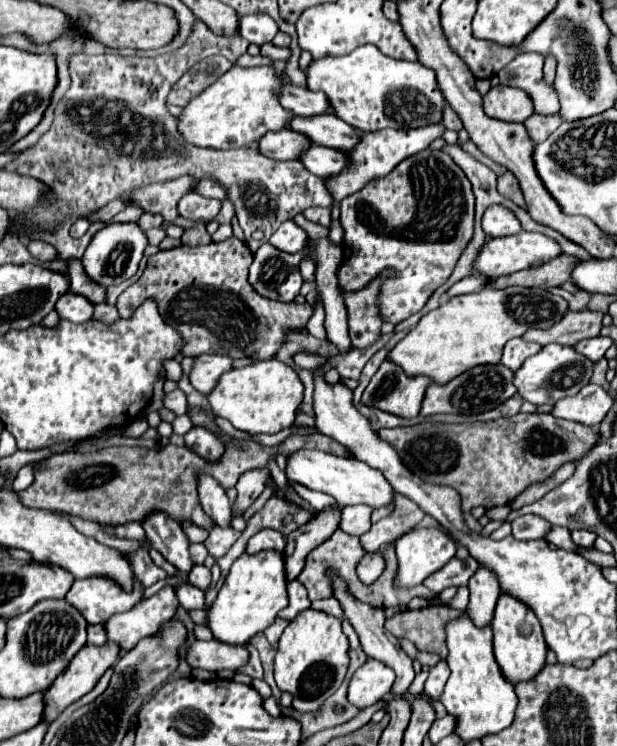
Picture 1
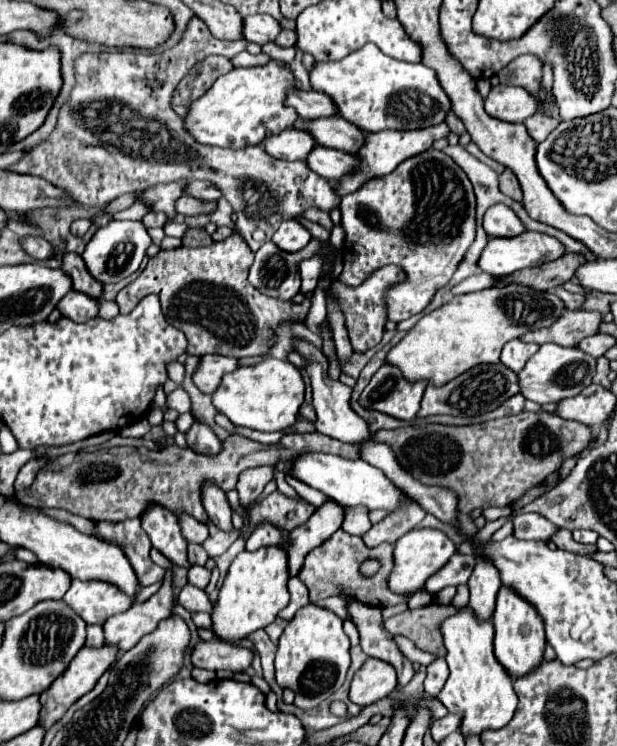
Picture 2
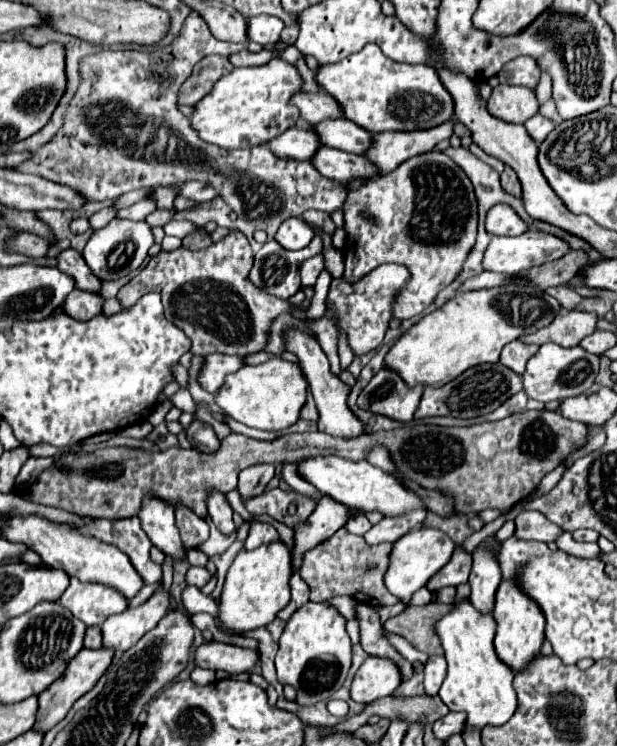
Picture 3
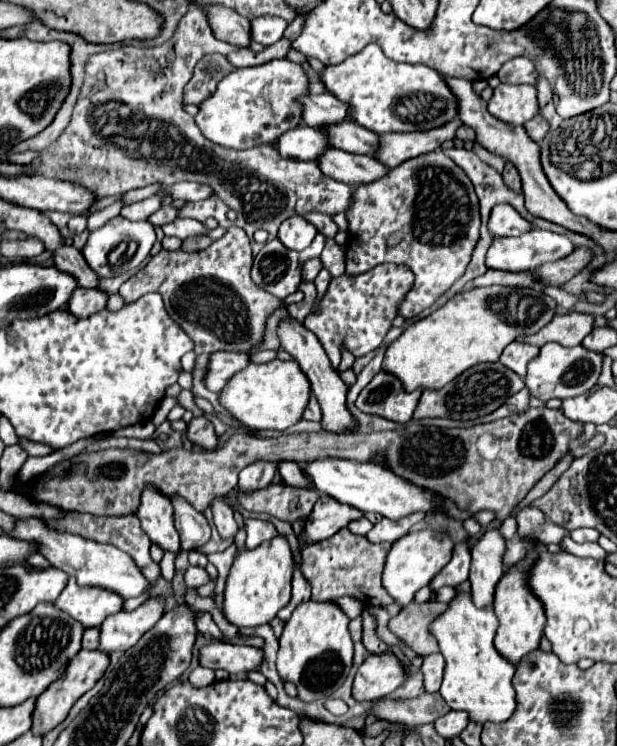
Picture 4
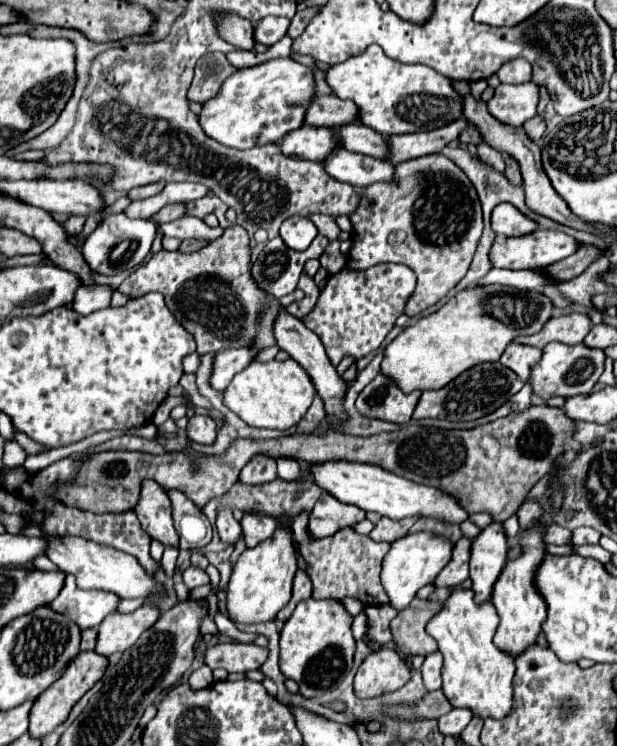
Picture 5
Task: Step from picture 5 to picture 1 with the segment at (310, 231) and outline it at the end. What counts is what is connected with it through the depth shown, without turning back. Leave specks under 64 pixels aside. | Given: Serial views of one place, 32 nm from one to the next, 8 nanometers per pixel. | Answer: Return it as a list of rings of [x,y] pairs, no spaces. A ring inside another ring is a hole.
[[[288,220],[270,236],[268,244],[272,244],[274,248],[278,248],[282,252],[294,254],[304,248],[306,240],[308,240],[308,234],[300,226],[296,226],[292,220]]]

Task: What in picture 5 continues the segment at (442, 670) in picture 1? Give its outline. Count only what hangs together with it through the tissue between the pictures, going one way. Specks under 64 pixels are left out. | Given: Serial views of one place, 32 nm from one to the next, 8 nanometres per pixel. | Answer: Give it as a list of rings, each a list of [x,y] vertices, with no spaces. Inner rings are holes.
[[[440,652],[428,654],[424,658],[420,672],[424,676],[424,686],[428,692],[440,690],[440,686],[442,686],[442,654]]]

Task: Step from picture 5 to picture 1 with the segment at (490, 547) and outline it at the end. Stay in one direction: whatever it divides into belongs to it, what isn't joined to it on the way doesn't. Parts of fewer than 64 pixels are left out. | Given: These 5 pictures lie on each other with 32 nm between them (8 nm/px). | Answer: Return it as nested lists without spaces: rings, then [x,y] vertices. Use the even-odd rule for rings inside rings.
[[[480,566],[474,578],[470,578],[468,590],[470,590],[470,604],[466,608],[466,614],[478,628],[490,626],[500,596],[498,580],[494,578],[494,574],[490,574],[490,570],[482,570]]]

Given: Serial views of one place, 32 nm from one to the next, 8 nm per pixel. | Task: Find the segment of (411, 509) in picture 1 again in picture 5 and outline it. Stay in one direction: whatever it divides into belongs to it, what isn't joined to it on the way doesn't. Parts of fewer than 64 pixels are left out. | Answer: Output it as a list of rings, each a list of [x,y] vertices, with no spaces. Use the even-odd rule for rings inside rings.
[[[382,518],[368,536],[374,542],[394,542],[394,540],[406,536],[414,522],[416,520],[398,520],[396,522],[396,520],[390,520],[390,518]]]

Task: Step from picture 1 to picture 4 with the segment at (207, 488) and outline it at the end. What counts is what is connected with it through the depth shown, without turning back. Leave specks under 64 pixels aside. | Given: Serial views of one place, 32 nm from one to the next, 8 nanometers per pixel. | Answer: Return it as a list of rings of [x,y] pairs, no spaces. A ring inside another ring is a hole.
[[[222,496],[214,498],[214,500],[210,502],[210,506],[212,506],[214,524],[216,524],[218,532],[220,532],[220,536],[222,536],[222,538],[232,538],[232,536],[236,536],[238,524],[234,522],[234,516],[232,516],[234,510],[232,510],[232,506],[230,506]]]

